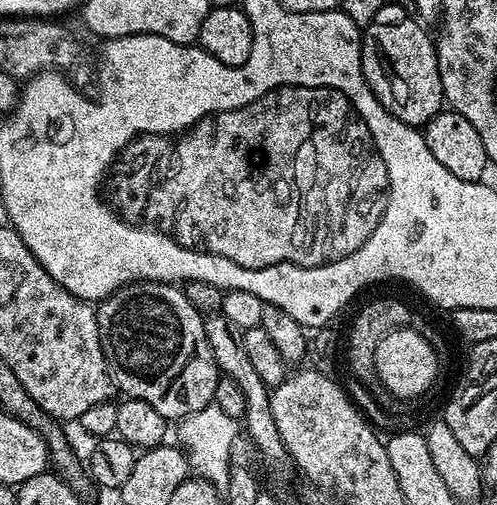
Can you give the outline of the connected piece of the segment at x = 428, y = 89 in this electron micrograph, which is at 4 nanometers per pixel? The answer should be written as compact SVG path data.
M402 18L399 22L375 20L361 31L362 74L379 104L392 117L409 126L422 128L443 109L444 99L438 57L434 51L435 39L426 35L421 21L410 18Z

